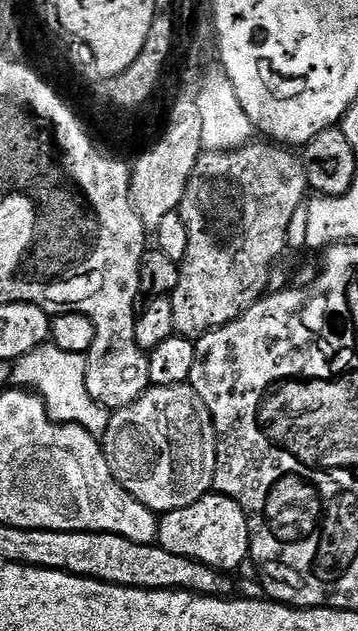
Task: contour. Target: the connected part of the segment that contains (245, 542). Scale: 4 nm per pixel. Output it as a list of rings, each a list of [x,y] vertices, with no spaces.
[[[210,493],[195,505],[164,512],[157,525],[157,543],[179,557],[199,561],[217,571],[233,573],[250,558],[249,522],[244,509],[226,495]]]

